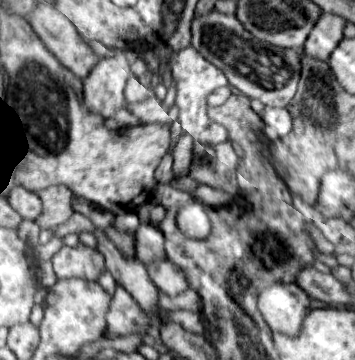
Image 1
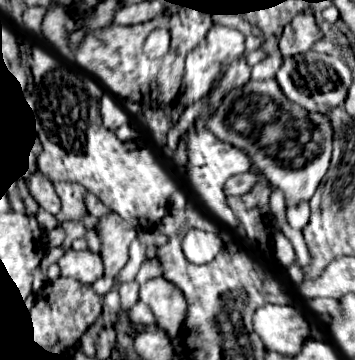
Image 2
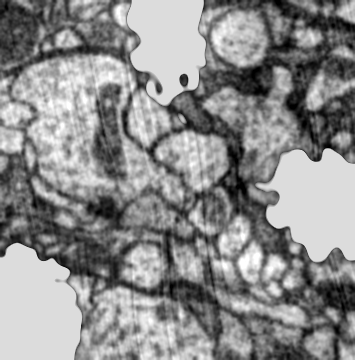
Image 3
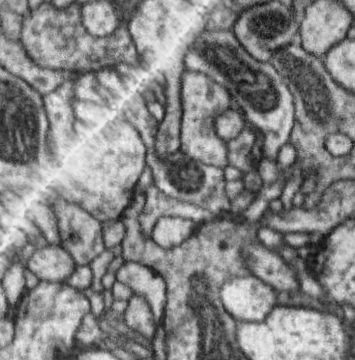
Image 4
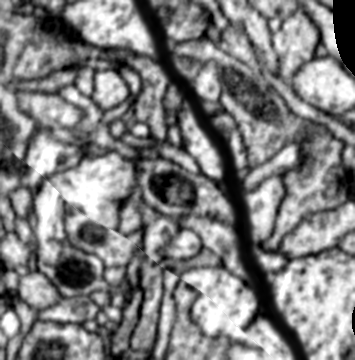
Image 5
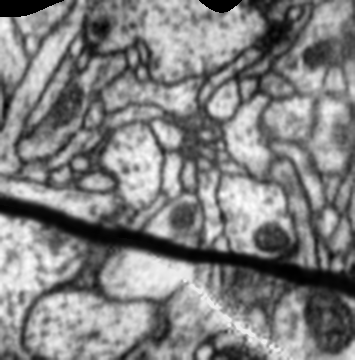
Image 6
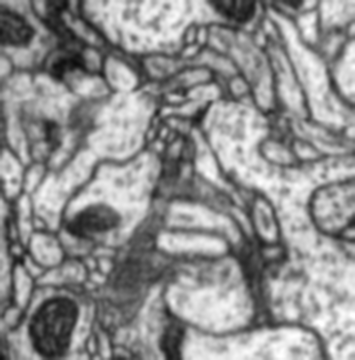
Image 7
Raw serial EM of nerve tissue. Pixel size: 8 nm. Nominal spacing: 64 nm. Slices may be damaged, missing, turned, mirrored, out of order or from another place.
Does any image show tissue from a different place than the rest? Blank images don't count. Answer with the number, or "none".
3

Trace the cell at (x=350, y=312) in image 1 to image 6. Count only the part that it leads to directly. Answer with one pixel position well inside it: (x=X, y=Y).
(x=76, y=329)

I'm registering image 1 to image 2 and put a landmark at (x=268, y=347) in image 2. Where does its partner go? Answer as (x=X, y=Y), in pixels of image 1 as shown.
(x=268, y=323)

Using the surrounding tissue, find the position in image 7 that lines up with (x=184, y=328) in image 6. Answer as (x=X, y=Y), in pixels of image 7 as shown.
(x=161, y=346)

